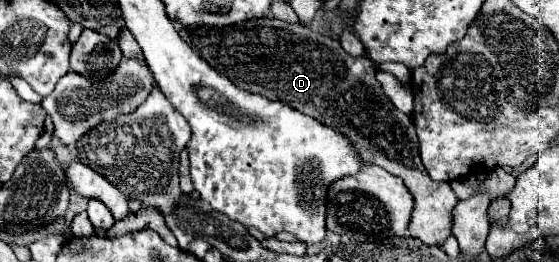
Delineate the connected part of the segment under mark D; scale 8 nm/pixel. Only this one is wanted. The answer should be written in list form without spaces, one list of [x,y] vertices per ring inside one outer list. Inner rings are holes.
[[[272,17],[210,31],[210,35],[190,39],[190,43],[206,63],[216,71],[224,71],[234,85],[314,115],[320,123],[350,137],[366,163],[380,165],[398,175],[414,195],[414,219],[408,227],[414,239],[420,239],[424,245],[442,245],[452,235],[452,211],[458,197],[448,183],[436,183],[428,177],[418,155],[412,119],[382,95],[374,79],[374,63],[366,55],[352,57],[342,49],[340,41],[314,33],[300,23],[292,25]]]

